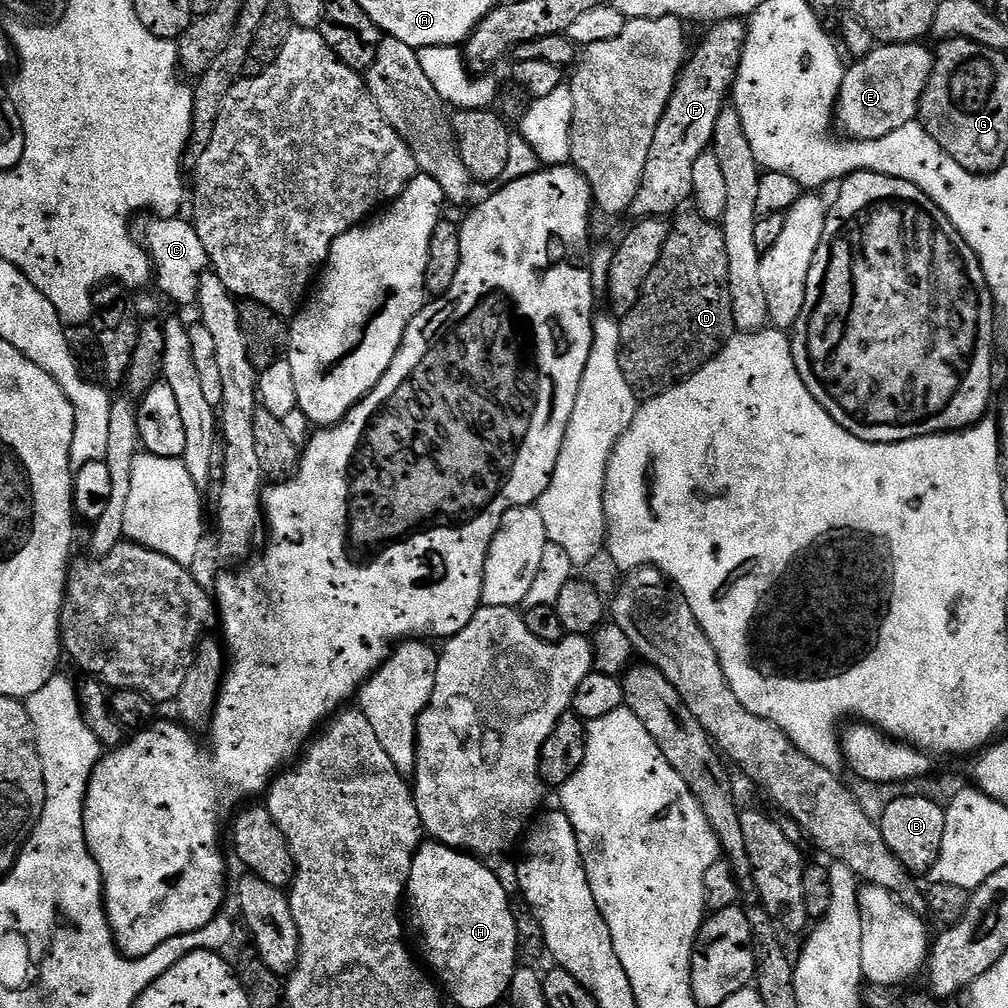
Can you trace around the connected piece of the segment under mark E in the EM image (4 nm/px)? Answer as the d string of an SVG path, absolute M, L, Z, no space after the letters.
M923 43L886 44L872 49L869 56L855 61L845 71L844 81L840 87L840 97L836 100L834 120L845 128L847 135L853 140L877 140L886 138L886 134L894 134L902 126L913 123L920 111L920 99L926 90L926 82L932 73L934 52L931 47L923 48Z

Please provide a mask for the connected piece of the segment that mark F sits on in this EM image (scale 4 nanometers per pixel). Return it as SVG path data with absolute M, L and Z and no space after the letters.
M740 18L718 20L709 28L712 29L705 34L704 41L693 52L691 49L670 94L670 102L658 122L658 130L654 130L650 158L646 158L644 177L630 209L633 217L671 217L684 206L679 204L687 200L689 203L692 196L694 162L698 162L700 155L709 151L718 118L729 103L748 37L747 23Z

